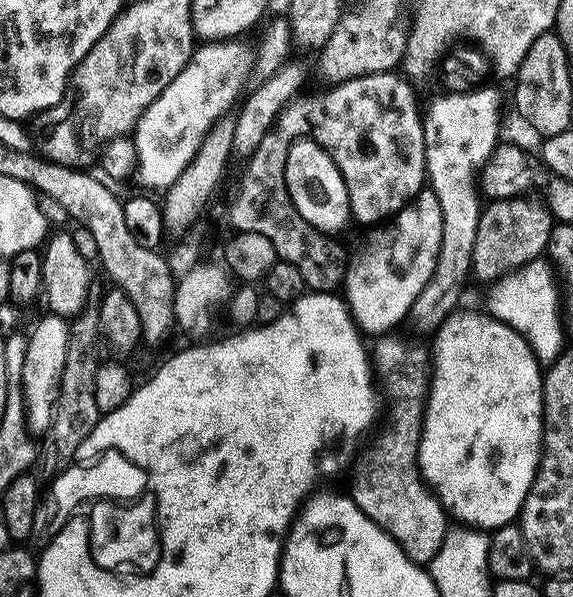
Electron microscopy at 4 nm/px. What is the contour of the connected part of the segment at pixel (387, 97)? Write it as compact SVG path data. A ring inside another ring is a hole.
M392 70L375 72L360 79L334 82L327 99L327 89L316 92L313 104L305 115L309 127L318 127L329 139L325 151L335 161L349 194L349 213L361 223L388 220L402 211L423 190L427 179L425 170L425 124L422 112L417 111L417 95L408 78L395 75Z

